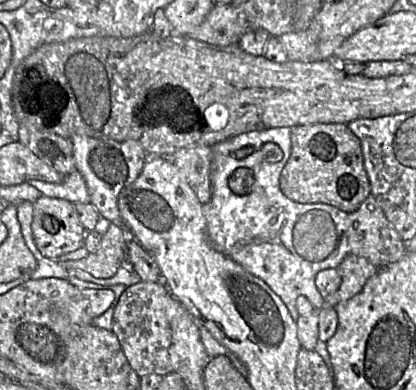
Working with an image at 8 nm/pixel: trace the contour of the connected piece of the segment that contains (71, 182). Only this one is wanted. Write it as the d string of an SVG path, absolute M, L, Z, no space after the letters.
M78 171L64 175L64 180L61 183L50 183L36 179L29 180L27 183L47 197L64 199L72 203L90 202L85 180Z

